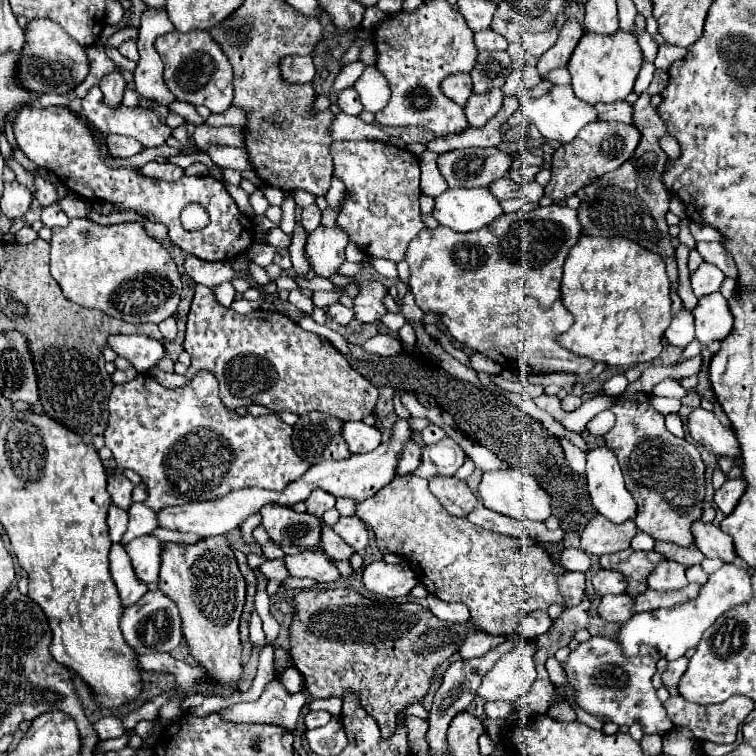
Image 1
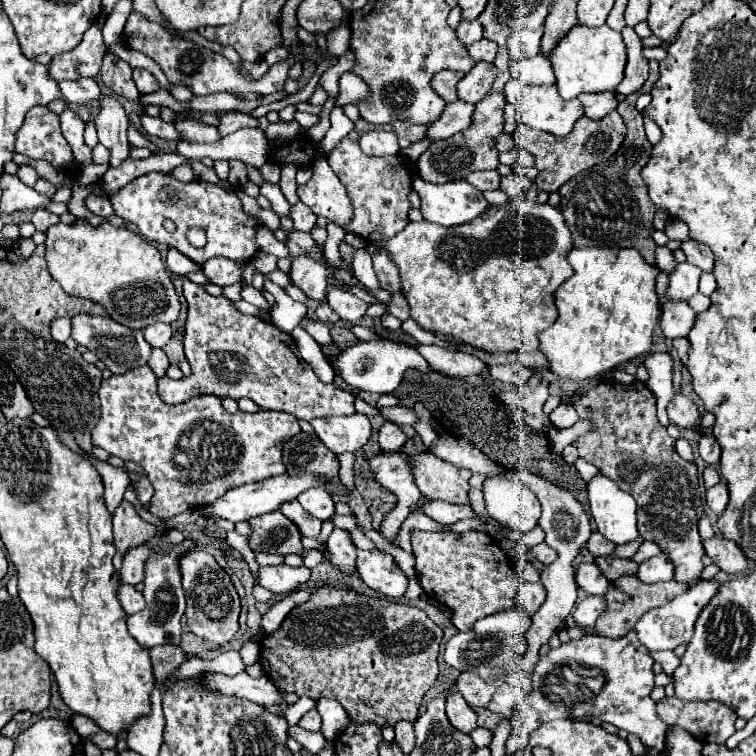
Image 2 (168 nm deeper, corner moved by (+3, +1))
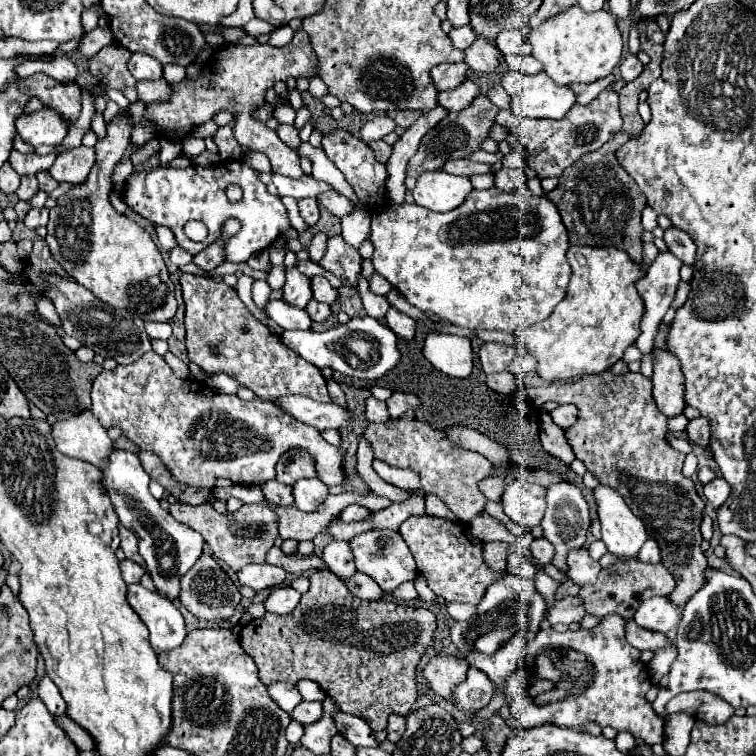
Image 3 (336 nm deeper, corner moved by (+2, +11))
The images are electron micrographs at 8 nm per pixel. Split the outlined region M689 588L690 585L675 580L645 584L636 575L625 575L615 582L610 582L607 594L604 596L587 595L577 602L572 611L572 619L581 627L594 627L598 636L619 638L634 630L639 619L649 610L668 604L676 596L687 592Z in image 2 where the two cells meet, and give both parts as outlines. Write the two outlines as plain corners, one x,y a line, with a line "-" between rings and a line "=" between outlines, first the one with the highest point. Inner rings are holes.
625,575
616,579
615,582
610,582
607,594
604,594
607,604
603,614
599,616
597,623
594,624
594,628
597,630
596,634
612,639
622,637
634,630
639,619
647,614
649,610
668,604
676,596
687,592
689,588
690,585
684,585
684,583
675,580
645,584
636,575
=
587,595
576,603
572,611
572,619
576,625
581,625
581,627
594,627
597,619
606,609
606,604
604,596

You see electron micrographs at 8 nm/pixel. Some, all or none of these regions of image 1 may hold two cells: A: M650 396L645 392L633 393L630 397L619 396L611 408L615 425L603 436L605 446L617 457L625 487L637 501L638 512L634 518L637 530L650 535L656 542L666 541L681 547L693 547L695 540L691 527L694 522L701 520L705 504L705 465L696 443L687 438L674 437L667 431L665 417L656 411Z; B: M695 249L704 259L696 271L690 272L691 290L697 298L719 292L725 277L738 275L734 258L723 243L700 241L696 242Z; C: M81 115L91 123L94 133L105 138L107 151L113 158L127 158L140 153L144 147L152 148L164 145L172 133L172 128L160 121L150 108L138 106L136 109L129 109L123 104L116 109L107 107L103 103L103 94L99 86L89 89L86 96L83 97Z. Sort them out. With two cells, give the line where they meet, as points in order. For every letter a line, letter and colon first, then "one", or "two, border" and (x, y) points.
A: one
B: two, border (703, 261), (713, 264), (725, 276)
C: two, border (104, 137), (112, 133), (127, 135), (135, 138), (143, 147)

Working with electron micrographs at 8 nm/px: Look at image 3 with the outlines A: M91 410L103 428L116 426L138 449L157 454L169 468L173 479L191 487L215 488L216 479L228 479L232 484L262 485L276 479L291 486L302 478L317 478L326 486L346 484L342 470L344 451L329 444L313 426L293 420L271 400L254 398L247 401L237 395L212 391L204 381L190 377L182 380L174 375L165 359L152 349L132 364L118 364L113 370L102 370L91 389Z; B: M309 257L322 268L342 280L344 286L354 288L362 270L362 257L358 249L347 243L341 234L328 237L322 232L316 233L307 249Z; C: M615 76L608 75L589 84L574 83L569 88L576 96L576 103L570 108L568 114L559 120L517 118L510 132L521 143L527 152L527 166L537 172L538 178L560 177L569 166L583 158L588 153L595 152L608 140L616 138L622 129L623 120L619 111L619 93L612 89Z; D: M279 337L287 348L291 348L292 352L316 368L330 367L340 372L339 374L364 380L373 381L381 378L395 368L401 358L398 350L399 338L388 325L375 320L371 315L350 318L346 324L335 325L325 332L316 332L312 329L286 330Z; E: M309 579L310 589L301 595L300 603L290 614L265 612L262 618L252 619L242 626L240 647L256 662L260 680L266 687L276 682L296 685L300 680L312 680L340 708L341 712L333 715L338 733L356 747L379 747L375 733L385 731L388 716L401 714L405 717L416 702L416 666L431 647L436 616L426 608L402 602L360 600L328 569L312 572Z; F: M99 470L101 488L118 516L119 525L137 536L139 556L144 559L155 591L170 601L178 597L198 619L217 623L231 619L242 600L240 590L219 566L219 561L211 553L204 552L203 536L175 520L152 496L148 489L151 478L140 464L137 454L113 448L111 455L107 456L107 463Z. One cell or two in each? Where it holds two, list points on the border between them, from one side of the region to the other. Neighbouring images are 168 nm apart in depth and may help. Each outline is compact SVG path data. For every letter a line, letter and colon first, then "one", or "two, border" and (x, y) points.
A: two, border (318, 475), (315, 461), (304, 450), (292, 448), (277, 460), (274, 466), (275, 478)
B: two, border (329, 237), (326, 240), (326, 249), (320, 263)
C: two, border (611, 88), (605, 88), (590, 103), (576, 103)
D: one
E: two, border (341, 711), (360, 717), (374, 733)
F: two, border (203, 551), (179, 578), (178, 596)

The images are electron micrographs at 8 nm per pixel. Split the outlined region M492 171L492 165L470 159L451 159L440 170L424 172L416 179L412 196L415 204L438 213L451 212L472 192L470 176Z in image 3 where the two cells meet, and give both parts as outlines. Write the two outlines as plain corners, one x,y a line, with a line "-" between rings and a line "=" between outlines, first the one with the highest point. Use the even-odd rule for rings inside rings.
451,159
442,164
441,170
447,172
447,174
454,174
459,176
473,176
476,174
488,173
492,171
492,165
487,163
480,164
479,162
473,162
470,159
=
440,169
420,175
411,192
415,204
445,213
460,207
472,189
469,177
447,174

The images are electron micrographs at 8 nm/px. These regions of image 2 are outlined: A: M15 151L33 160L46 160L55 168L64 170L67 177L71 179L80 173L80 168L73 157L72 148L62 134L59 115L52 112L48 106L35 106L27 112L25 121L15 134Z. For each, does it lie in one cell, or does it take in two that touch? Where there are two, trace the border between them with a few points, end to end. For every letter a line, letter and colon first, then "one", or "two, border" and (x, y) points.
A: one

